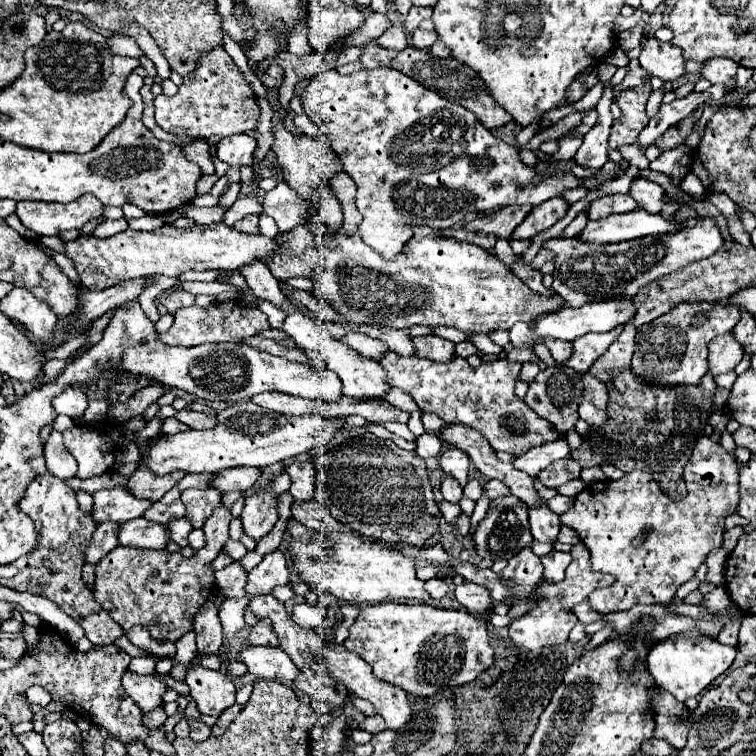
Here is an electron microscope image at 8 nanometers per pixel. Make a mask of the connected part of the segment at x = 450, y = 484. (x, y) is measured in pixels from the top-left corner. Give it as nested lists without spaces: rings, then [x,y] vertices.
[[[446,478],[440,486],[440,492],[442,492],[444,500],[448,500],[452,504],[458,504],[462,500],[462,486],[458,484],[456,478]]]

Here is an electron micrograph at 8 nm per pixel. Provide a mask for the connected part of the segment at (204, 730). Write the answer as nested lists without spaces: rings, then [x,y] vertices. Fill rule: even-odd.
[[[188,720],[190,724],[190,738],[192,740],[206,740],[210,736],[210,726],[206,726],[202,720]]]

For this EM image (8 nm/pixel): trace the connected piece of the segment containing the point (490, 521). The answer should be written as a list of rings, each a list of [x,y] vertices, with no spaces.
[[[514,494],[494,498],[474,536],[478,556],[490,560],[510,560],[512,556],[516,556],[516,552],[526,548],[530,542],[532,542],[532,534],[528,524],[528,506],[520,502],[520,498],[516,498]]]

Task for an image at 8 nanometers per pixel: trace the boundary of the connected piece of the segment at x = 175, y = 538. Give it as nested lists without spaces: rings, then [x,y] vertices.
[[[176,518],[172,522],[166,524],[168,534],[172,538],[172,542],[176,542],[178,546],[186,546],[188,544],[188,534],[192,530],[192,524],[186,518]]]

